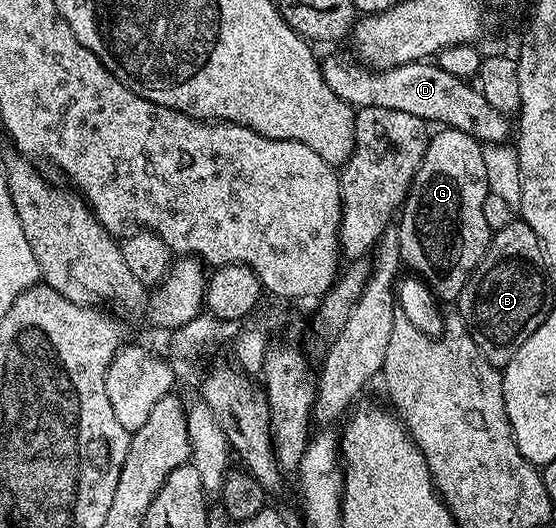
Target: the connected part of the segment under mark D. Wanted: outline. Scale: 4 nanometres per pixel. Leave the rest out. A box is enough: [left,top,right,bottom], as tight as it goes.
[321,60,510,146]

